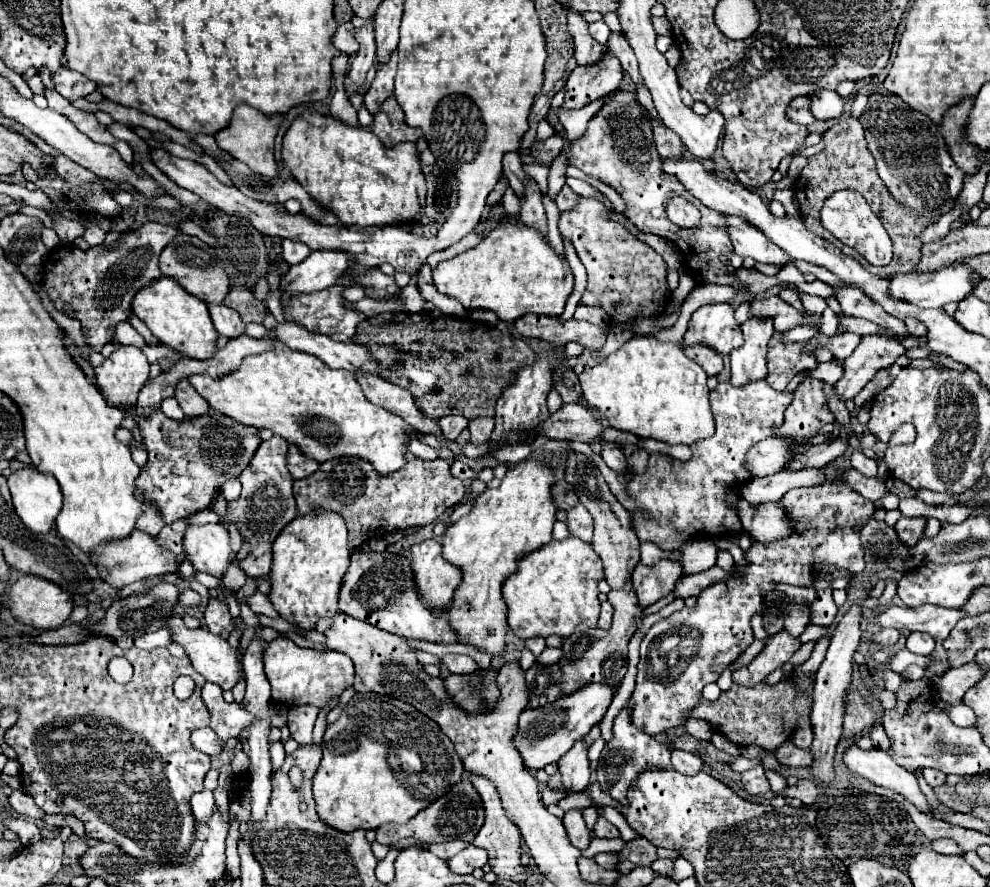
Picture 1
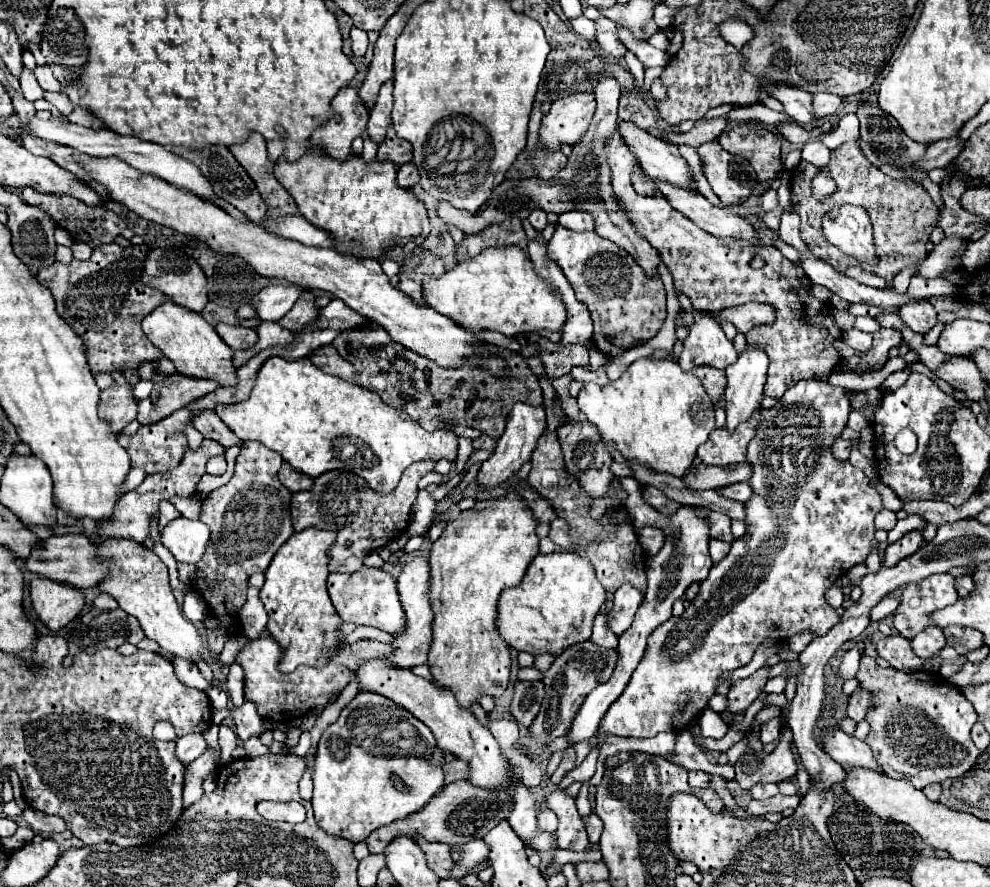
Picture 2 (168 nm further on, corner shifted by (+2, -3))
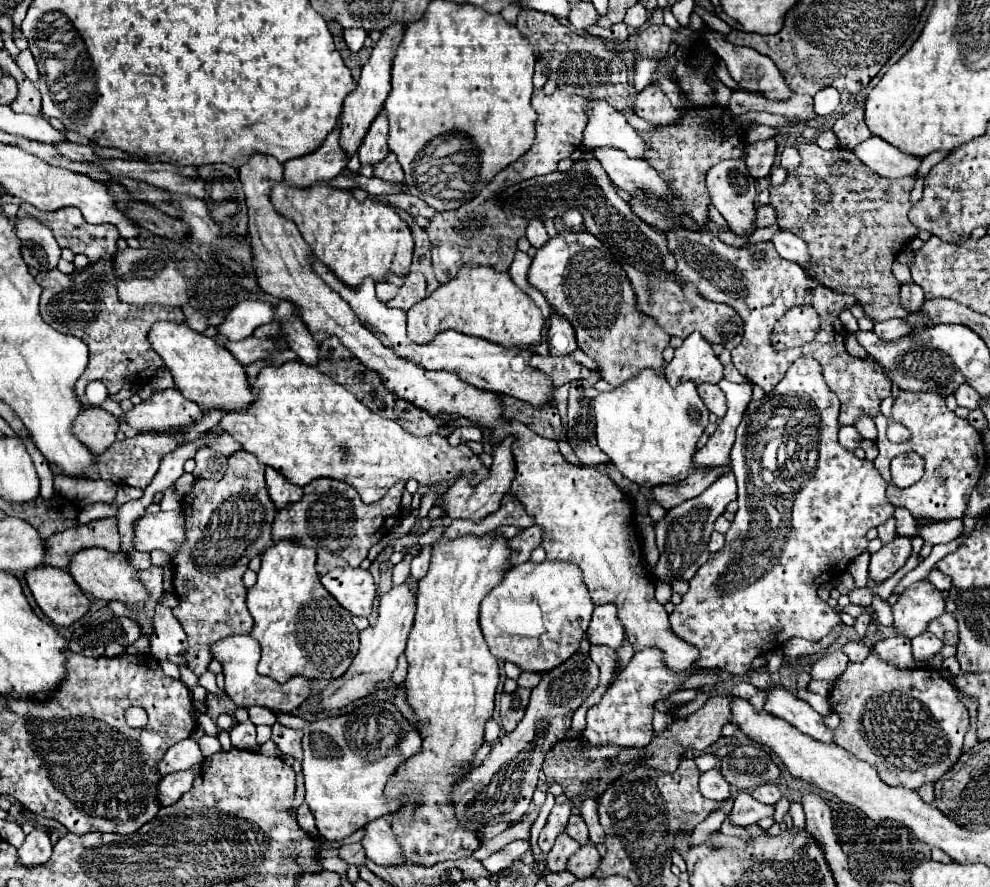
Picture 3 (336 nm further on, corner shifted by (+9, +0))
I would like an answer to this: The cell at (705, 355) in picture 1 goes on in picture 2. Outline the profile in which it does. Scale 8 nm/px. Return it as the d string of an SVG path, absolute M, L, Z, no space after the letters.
M696 366L694 374L702 380L702 386L706 388L712 402L718 402L726 388L726 374L724 370L716 370L712 366Z

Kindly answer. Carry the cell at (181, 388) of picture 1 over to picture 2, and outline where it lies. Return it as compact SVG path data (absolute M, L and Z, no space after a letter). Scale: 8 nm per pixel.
M214 410L210 412L200 412L192 418L192 426L202 434L202 436L208 436L216 442L220 442L224 448L230 448L234 444L238 444L238 438L220 422L220 418L214 414Z

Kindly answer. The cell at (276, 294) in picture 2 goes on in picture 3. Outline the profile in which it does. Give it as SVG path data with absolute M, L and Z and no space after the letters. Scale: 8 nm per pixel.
M243 301L229 311L225 321L217 327L217 343L225 347L229 341L241 341L253 331L273 319L273 305L267 301Z

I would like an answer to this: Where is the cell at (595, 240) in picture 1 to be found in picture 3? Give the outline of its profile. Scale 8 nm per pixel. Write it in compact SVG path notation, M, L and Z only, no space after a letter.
M559 233L537 251L527 281L543 293L559 317L571 323L577 347L597 363L601 379L609 385L617 387L643 369L653 369L657 375L663 371L661 353L669 345L669 335L637 309L619 261L591 233Z

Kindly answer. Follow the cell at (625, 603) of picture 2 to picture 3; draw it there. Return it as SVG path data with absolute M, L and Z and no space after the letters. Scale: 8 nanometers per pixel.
M601 605L595 607L589 629L587 629L587 639L591 645L607 645L611 649L621 647L621 641L625 639L621 623L617 621L617 607L615 605Z

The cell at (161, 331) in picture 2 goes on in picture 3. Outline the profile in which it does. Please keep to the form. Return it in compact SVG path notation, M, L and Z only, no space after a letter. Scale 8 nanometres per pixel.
M159 321L153 325L149 341L165 361L165 367L171 371L175 387L183 393L183 397L197 403L201 411L245 411L251 401L255 401L243 365L225 347L217 345L215 339L199 335L187 325L169 325L169 321Z

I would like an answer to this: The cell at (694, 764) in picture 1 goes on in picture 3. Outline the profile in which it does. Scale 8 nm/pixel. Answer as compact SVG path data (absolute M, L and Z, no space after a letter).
M711 769L699 777L699 789L701 789L703 797L713 799L713 801L725 801L725 799L729 799L729 793L731 793L731 785L715 769Z

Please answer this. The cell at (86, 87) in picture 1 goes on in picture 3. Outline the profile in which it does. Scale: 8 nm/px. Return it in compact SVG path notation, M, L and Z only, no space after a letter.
M29 49L19 51L19 55L17 55L15 63L17 63L17 65L19 65L19 69L27 75L27 79L29 79L29 81L37 81L39 73L37 73L37 65L35 65L35 59L33 59L33 55L31 55L31 51L29 51Z

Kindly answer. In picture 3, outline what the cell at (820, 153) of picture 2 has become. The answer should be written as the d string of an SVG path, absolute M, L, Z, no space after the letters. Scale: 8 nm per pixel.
M823 131L823 133L817 137L817 145L819 145L821 149L835 149L835 147L839 147L839 141L837 141L837 137L835 137L833 131Z

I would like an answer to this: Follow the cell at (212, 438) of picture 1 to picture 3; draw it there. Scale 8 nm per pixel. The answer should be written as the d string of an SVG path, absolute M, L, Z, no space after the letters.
M99 519L89 525L79 525L61 533L53 533L45 543L45 565L67 569L71 557L87 547L103 547L119 551L117 519Z

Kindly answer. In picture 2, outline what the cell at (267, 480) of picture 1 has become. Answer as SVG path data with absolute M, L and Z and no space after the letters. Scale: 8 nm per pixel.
M244 442L240 456L236 458L236 470L234 476L230 478L228 484L220 486L218 490L214 490L204 502L202 502L202 516L200 520L204 524L208 524L212 528L212 544L208 546L208 552L204 554L204 560L200 560L200 564L196 564L198 574L196 580L192 584L192 590L198 592L206 604L212 608L210 612L224 624L226 632L208 632L208 650L210 654L216 658L224 646L224 642L232 636L232 634L240 634L240 626L238 626L238 614L236 610L244 604L246 600L246 588L248 588L248 578L254 572L266 572L270 560L274 558L274 554L278 552L278 548L292 536L294 528L292 528L292 518L290 518L290 490L278 480L278 470L282 466L282 456L278 452L272 452L270 448L266 448L264 444L258 442Z

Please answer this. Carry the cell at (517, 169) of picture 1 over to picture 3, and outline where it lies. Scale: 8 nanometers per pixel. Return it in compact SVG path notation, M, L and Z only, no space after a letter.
M537 219L531 221L529 227L527 227L527 239L529 239L529 243L531 243L535 249L541 249L541 247L549 241L549 235L547 235L543 223L539 223Z

